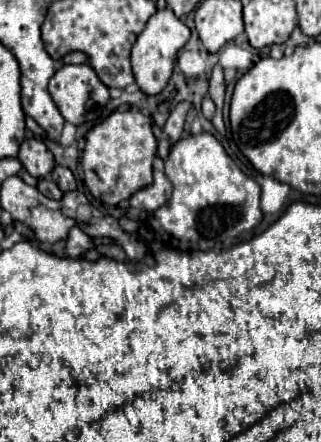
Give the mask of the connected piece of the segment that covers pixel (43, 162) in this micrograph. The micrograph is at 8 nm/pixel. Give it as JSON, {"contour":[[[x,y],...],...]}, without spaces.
{"contour":[[[30,137],[30,139],[22,141],[18,159],[26,167],[26,171],[32,177],[38,177],[38,179],[46,177],[54,167],[54,157],[48,151],[46,143],[42,139],[36,139],[36,137]]]}

